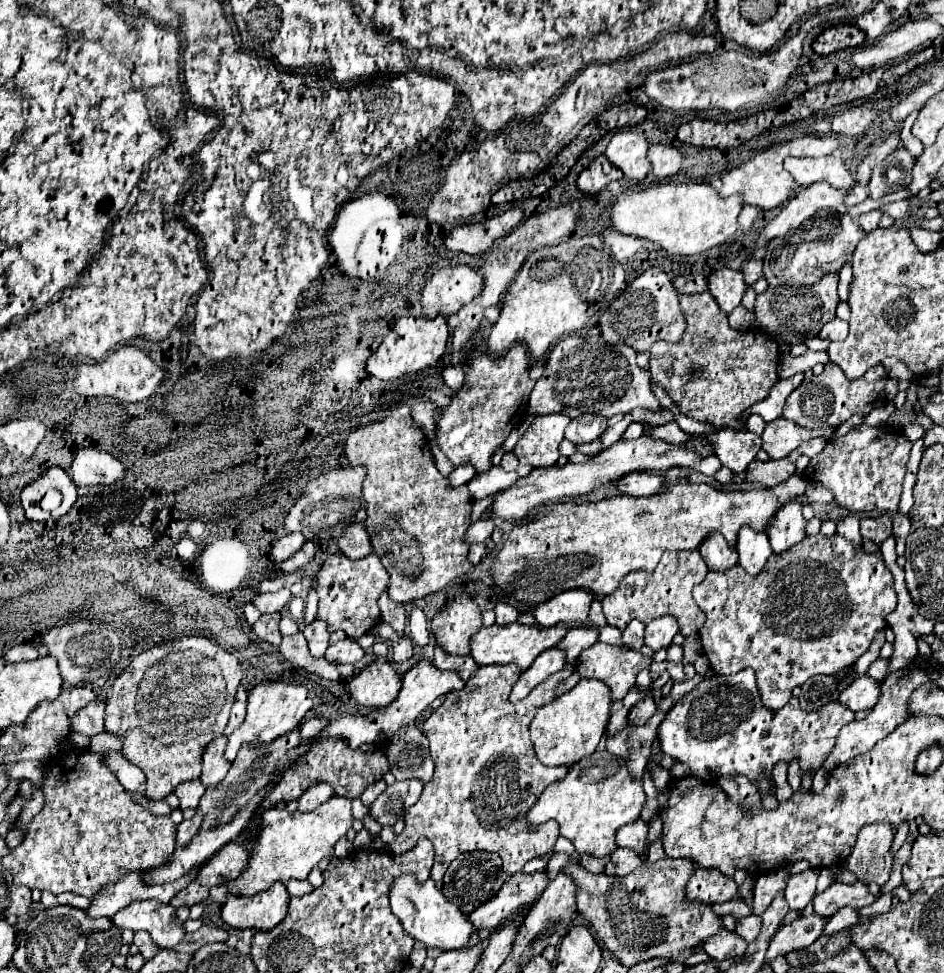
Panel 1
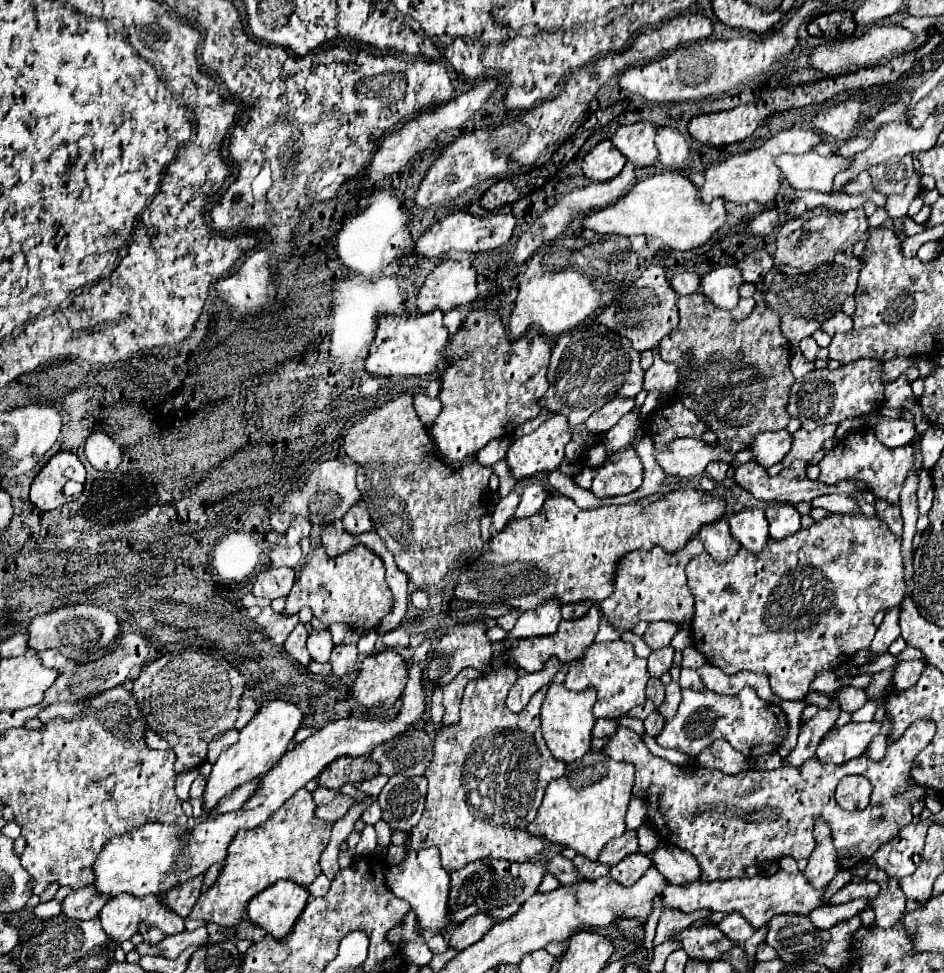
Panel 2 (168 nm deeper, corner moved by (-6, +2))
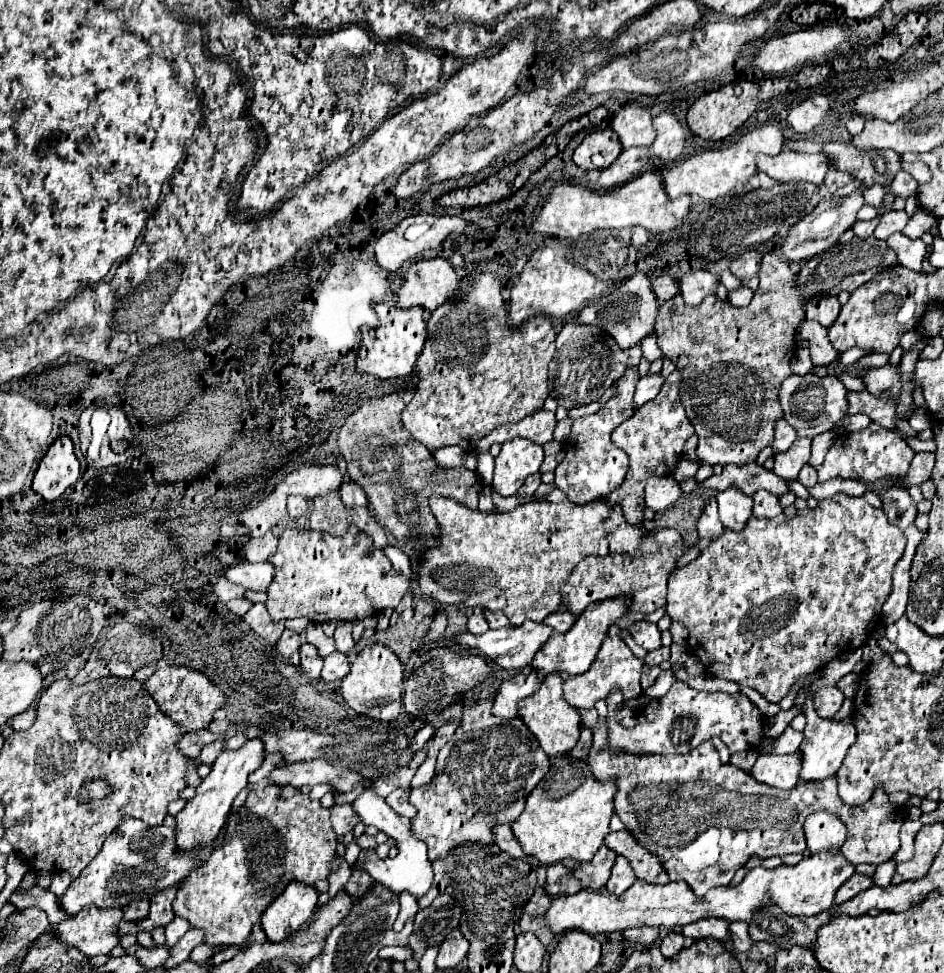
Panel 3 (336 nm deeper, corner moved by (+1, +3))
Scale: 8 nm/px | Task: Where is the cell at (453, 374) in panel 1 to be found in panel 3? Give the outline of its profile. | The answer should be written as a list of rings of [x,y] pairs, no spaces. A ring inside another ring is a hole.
[[[375,304],[373,310],[377,312],[379,324],[375,328],[369,328],[369,326],[361,328],[363,342],[357,356],[357,370],[363,374],[373,374],[383,380],[407,376],[413,370],[423,350],[423,344],[427,340],[427,322],[423,318],[425,310],[419,306],[403,310],[403,308],[387,306],[387,304]]]

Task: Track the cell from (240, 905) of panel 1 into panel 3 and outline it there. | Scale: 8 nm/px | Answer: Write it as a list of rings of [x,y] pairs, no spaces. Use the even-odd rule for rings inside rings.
[[[291,882],[261,914],[261,928],[271,942],[291,938],[311,916],[317,906],[317,890],[303,882]]]

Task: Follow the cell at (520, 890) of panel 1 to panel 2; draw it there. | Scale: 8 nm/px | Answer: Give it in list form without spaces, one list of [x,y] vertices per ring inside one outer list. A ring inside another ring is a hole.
[[[480,913],[474,917],[468,917],[452,935],[450,935],[450,947],[456,951],[464,951],[466,947],[480,941],[486,931],[492,927],[492,917],[488,913]]]

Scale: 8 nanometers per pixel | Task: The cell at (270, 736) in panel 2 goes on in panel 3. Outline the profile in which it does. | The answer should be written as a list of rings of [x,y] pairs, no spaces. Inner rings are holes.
[[[261,738],[245,740],[241,748],[223,750],[217,756],[209,776],[203,778],[201,784],[197,786],[197,794],[191,800],[187,800],[187,806],[177,814],[177,848],[211,846],[211,842],[217,838],[221,826],[227,820],[233,800],[243,788],[247,788],[249,774],[263,764],[263,756],[265,756],[265,744]]]

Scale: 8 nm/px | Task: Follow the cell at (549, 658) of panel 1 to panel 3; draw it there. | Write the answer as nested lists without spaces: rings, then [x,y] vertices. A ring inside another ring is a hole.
[[[535,670],[531,672],[517,672],[509,680],[505,680],[499,688],[499,694],[493,702],[493,714],[499,718],[515,718],[517,716],[517,704],[533,694],[541,686],[541,678]]]

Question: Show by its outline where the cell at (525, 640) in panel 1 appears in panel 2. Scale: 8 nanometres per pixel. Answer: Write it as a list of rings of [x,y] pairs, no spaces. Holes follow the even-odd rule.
[[[592,605],[582,619],[560,621],[560,627],[558,627],[556,635],[520,639],[520,641],[518,641],[518,647],[516,647],[516,649],[508,649],[506,653],[508,653],[524,671],[528,671],[528,673],[540,671],[550,657],[558,657],[560,663],[570,665],[570,663],[574,663],[574,661],[580,661],[580,659],[584,657],[584,651],[594,643],[596,631],[598,631],[598,627],[600,627],[600,617],[602,617],[600,607],[598,607],[598,605]]]

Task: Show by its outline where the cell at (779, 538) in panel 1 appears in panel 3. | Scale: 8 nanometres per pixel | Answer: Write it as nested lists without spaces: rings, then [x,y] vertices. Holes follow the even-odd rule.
[[[759,490],[755,496],[753,496],[753,514],[757,518],[763,518],[763,520],[771,520],[771,518],[777,518],[779,514],[783,514],[783,506],[779,504],[779,498],[765,492],[765,490]]]

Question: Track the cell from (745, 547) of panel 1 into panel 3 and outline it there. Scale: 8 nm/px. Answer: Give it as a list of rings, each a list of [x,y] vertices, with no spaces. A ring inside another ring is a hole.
[[[739,490],[719,492],[717,504],[723,526],[733,532],[741,532],[753,516],[753,498],[741,494]]]

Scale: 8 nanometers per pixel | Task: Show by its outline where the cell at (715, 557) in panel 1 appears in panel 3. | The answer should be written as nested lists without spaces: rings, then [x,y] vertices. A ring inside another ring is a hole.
[[[711,500],[705,510],[703,510],[703,516],[699,518],[697,522],[697,534],[699,538],[707,538],[707,540],[715,540],[719,538],[723,532],[723,524],[719,520],[719,514],[717,514],[717,502]]]

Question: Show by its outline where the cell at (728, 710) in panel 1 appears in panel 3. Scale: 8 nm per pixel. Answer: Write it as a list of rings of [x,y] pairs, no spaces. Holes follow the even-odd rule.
[[[675,682],[673,688],[661,696],[653,698],[645,708],[639,710],[637,726],[623,728],[613,720],[613,712],[621,708],[621,694],[613,690],[609,694],[609,742],[613,752],[625,750],[631,754],[687,754],[695,750],[705,740],[719,736],[731,754],[741,750],[753,750],[763,736],[765,716],[745,694],[729,694],[729,692],[699,692],[689,688],[685,682]]]

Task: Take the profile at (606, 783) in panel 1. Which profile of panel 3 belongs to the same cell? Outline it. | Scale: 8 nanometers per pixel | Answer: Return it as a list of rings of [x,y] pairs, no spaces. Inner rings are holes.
[[[561,756],[551,764],[549,774],[527,798],[521,816],[511,824],[513,834],[521,842],[525,854],[533,854],[541,864],[549,866],[563,858],[587,862],[609,836],[609,820],[615,812],[617,778],[599,782],[585,760]]]

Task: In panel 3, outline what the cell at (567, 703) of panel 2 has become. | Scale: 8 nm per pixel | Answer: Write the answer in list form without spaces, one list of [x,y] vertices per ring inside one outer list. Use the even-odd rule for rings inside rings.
[[[557,672],[545,676],[541,688],[519,702],[519,718],[527,724],[527,728],[537,736],[541,748],[549,756],[563,756],[567,754],[579,740],[581,734],[581,716],[573,706],[569,706],[561,694],[561,678]]]

